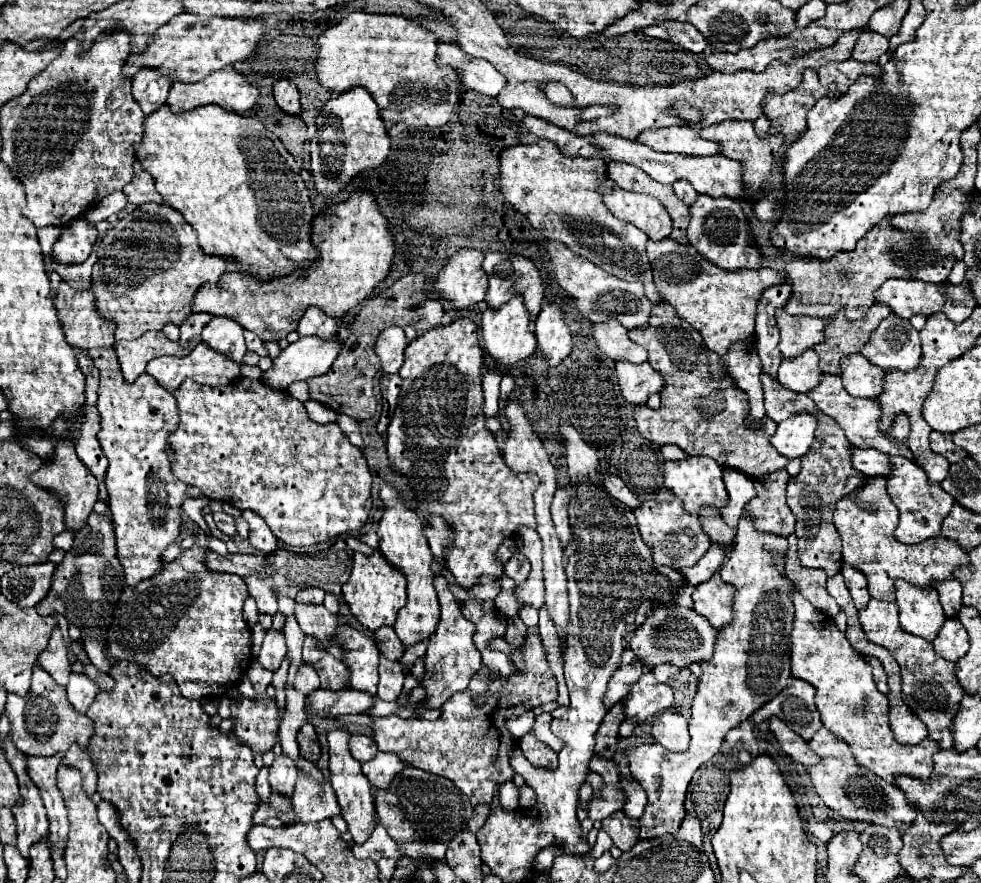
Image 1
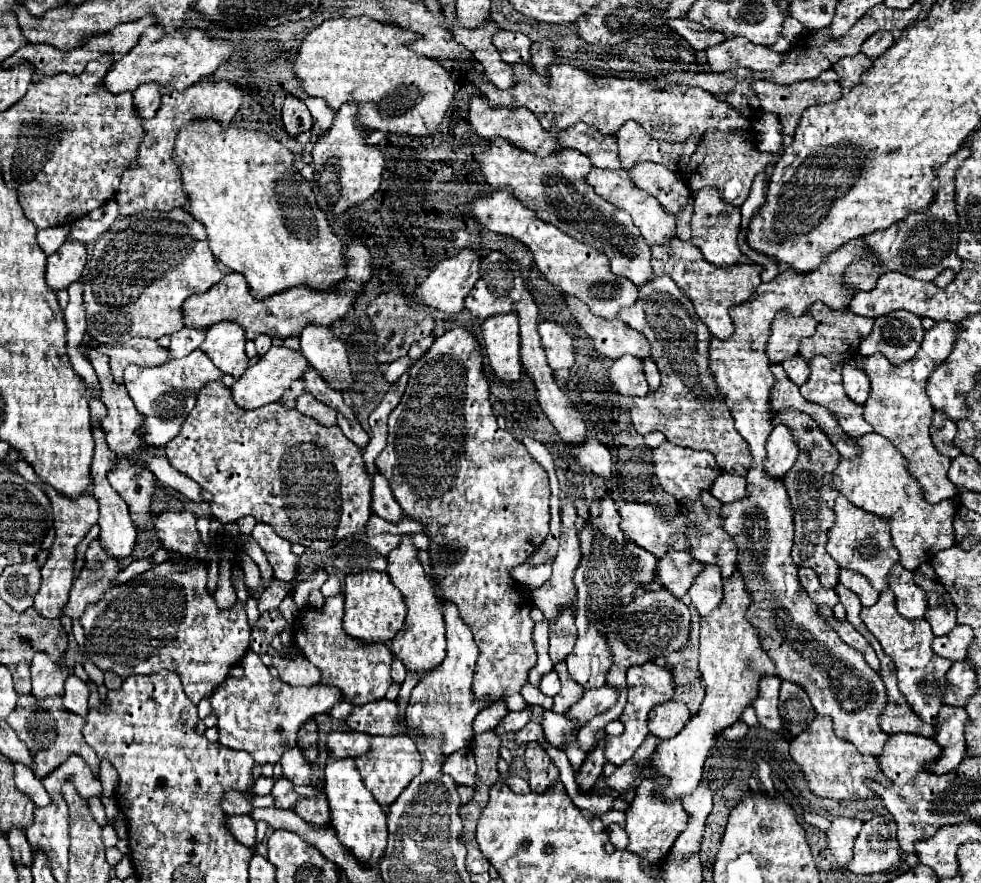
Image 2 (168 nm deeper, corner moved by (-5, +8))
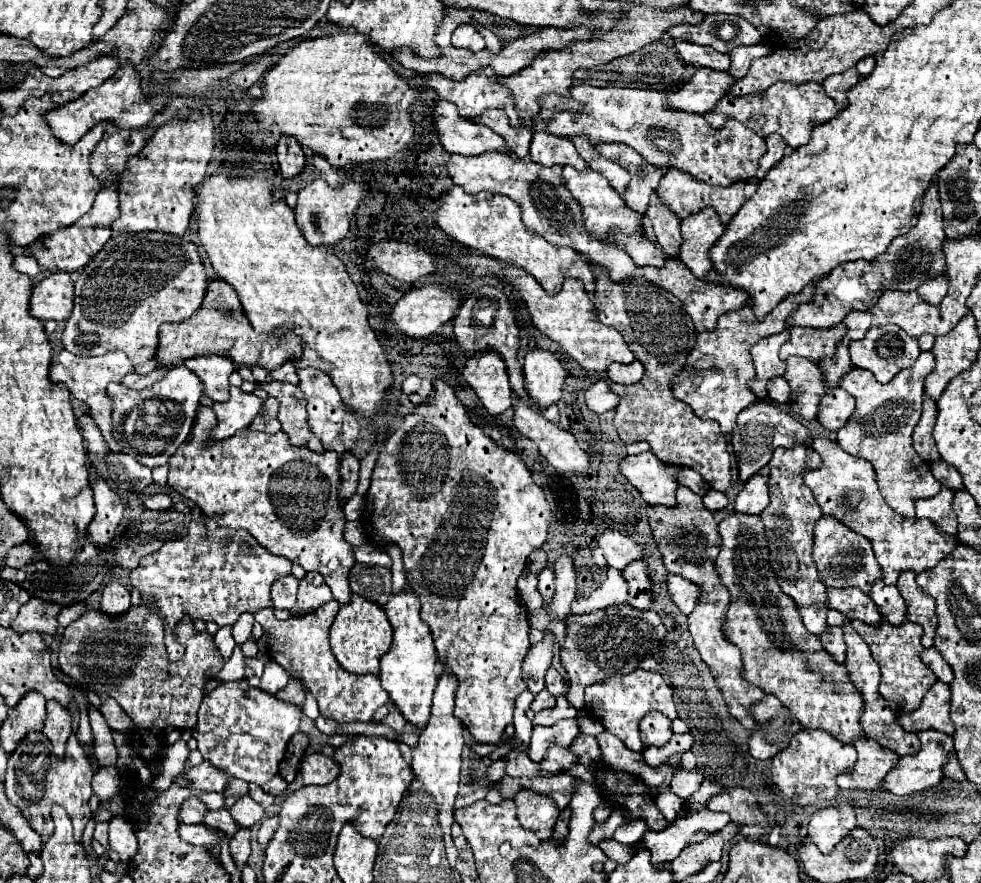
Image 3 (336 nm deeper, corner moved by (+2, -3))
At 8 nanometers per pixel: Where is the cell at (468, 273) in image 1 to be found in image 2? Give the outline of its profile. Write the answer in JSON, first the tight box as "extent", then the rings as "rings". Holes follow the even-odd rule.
{"extent":[415,247,481,313],"rings":[[[471,247],[461,249],[457,255],[439,261],[437,267],[429,273],[429,277],[417,287],[417,291],[415,291],[417,301],[421,305],[437,307],[445,313],[459,313],[465,307],[465,297],[469,295],[469,291],[473,289],[473,285],[479,279],[479,265],[481,265],[481,257]]]}

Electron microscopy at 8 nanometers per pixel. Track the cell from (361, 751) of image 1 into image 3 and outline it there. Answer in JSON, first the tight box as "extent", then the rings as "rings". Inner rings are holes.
{"extent":[300,752,338,786],"rings":[[[316,752],[308,754],[300,762],[300,774],[304,786],[308,784],[330,784],[338,776],[338,764],[332,758]]]}

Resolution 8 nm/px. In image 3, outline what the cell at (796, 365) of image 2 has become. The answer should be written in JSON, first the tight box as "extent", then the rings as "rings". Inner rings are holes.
{"extent":[766,376,790,404],"rings":[[[778,376],[774,380],[768,380],[766,390],[768,390],[768,398],[776,404],[784,404],[790,396],[790,386],[786,384],[786,380],[782,376]]]}

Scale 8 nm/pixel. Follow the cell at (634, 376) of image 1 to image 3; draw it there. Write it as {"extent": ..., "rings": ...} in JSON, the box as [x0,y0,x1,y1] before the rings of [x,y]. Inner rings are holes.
{"extent":[584,380,618,414],"rings":[[[604,380],[592,384],[592,386],[586,390],[584,398],[586,398],[588,408],[590,408],[592,412],[596,412],[596,414],[604,414],[604,412],[614,410],[614,408],[618,406],[618,396],[610,390],[608,382],[604,382]]]}

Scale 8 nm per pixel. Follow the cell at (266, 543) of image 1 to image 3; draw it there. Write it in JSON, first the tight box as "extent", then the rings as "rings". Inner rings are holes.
{"extent":[272,574,298,610],"rings":[[[290,574],[284,580],[274,582],[272,586],[272,602],[274,608],[284,608],[290,610],[296,602],[296,592],[298,592],[298,580]]]}

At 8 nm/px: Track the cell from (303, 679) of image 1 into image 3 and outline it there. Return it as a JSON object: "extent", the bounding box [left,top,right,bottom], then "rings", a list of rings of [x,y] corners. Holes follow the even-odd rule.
{"extent":[276,682,304,706],"rings":[[[288,682],[288,686],[286,686],[284,690],[280,690],[280,692],[276,694],[276,698],[282,700],[282,702],[290,702],[290,704],[302,706],[302,704],[304,704],[304,690],[302,690],[298,684]]]}

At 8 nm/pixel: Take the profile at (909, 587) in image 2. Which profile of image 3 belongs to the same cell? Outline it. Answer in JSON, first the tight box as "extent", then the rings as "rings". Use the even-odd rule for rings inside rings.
{"extent":[868,580,906,626],"rings":[[[876,580],[872,584],[868,596],[874,600],[878,612],[890,624],[898,626],[898,624],[902,624],[906,620],[906,616],[904,616],[906,604],[904,604],[904,600],[902,600],[902,596],[900,596],[900,592],[898,592],[896,586],[886,586],[882,580]]]}

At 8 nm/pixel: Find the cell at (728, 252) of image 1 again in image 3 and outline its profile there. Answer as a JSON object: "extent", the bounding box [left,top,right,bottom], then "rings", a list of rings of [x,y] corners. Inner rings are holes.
{"extent":[678,208,724,278],"rings":[[[704,208],[702,212],[682,220],[682,246],[678,258],[694,276],[702,278],[712,270],[708,250],[722,236],[722,232],[724,224],[712,208]]]}

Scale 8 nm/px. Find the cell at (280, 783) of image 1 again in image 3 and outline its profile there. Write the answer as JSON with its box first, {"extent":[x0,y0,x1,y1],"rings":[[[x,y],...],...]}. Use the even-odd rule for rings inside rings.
{"extent":[258,816,278,850],"rings":[[[270,816],[268,820],[262,820],[260,830],[258,830],[258,844],[262,850],[268,848],[268,842],[272,840],[276,826],[278,826],[278,816]]]}

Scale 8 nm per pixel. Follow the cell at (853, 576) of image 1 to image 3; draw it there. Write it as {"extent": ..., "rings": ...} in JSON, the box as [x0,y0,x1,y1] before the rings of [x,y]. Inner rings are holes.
{"extent":[828,588,882,626],"rings":[[[830,588],[828,590],[828,608],[842,612],[850,620],[862,620],[870,626],[878,626],[882,622],[882,616],[878,616],[878,608],[874,608],[874,602],[868,594],[864,594],[858,588]]]}

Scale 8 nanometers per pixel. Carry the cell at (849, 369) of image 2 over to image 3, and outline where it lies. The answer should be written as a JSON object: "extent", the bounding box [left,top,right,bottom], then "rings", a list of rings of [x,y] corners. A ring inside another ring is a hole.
{"extent":[818,388,854,430],"rings":[[[834,388],[828,390],[818,406],[818,422],[826,428],[826,430],[840,430],[846,420],[850,418],[850,414],[854,412],[854,398],[842,390],[842,388]]]}

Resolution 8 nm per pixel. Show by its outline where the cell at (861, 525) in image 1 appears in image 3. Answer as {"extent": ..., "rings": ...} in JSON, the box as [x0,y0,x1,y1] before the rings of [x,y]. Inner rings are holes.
{"extent":[812,516,882,592],"rings":[[[822,516],[814,524],[814,546],[812,546],[812,558],[818,568],[820,580],[826,588],[848,588],[856,586],[862,592],[870,592],[870,584],[882,576],[878,562],[874,560],[874,552],[870,548],[870,542],[864,536],[858,536],[856,532],[850,532],[846,526],[838,524],[838,520],[832,520],[830,516]]]}

